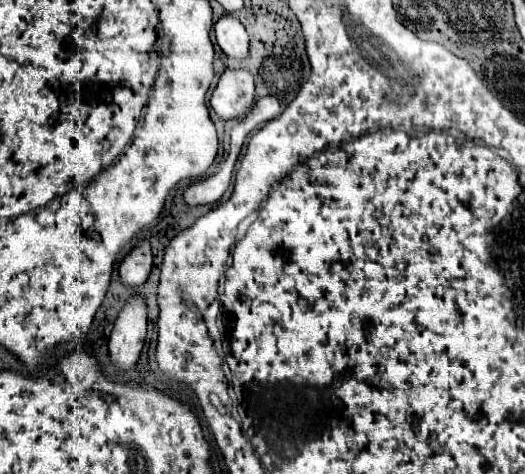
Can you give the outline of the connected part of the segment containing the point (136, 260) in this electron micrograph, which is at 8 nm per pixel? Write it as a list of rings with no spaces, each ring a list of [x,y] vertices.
[[[141,241],[137,247],[129,251],[129,255],[119,265],[119,277],[125,285],[143,285],[151,273],[151,245],[149,241]]]

